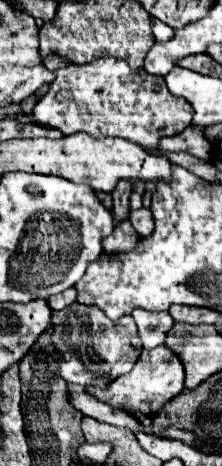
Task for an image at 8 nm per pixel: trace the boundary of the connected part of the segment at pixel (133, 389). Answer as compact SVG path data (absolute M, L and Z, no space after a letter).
M156 347L150 351L142 351L140 359L136 361L136 367L118 377L114 383L108 385L108 391L88 391L90 395L96 395L96 399L120 407L120 409L128 409L128 407L138 407L138 411L144 411L144 415L152 415L154 411L160 411L160 407L170 401L172 397L176 397L180 391L184 389L184 367L180 357L168 349L168 347Z

